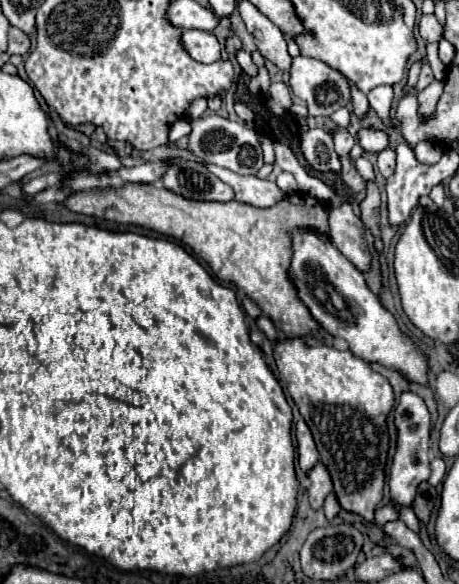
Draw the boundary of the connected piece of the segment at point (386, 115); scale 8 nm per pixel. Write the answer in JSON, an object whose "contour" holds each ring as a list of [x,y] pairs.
{"contour":[[[379,85],[379,87],[371,89],[371,91],[367,93],[367,97],[369,97],[371,107],[377,111],[379,119],[383,121],[383,125],[385,125],[387,129],[393,129],[395,123],[393,123],[393,117],[391,117],[391,113],[389,113],[389,111],[391,111],[391,101],[393,101],[393,87],[389,87],[389,85]]]}

